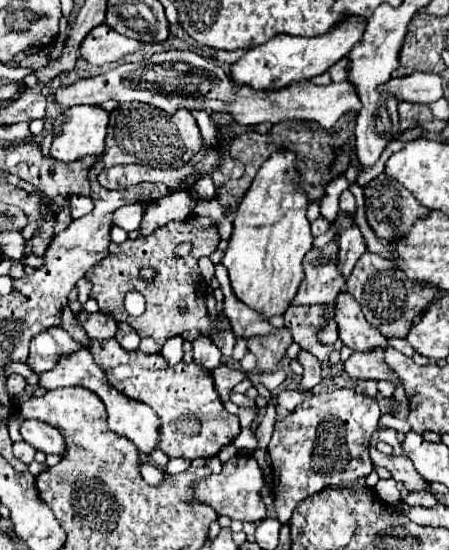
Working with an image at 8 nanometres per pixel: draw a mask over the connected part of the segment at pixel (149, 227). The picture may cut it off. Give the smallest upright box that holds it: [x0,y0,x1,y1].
[140,191,196,235]

